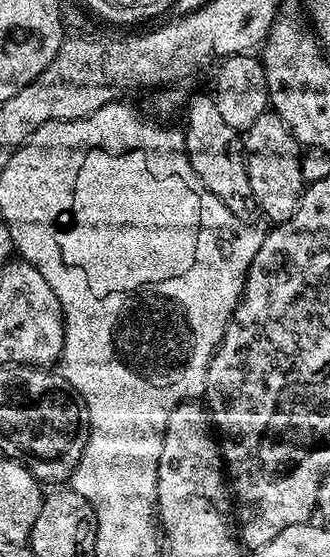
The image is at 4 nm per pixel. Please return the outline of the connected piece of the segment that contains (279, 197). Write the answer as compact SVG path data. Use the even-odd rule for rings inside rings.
M272 111L260 115L252 127L244 131L242 146L246 152L248 183L252 183L254 204L270 220L270 223L286 221L296 211L302 198L304 182L302 179L303 146L292 135L292 131Z

